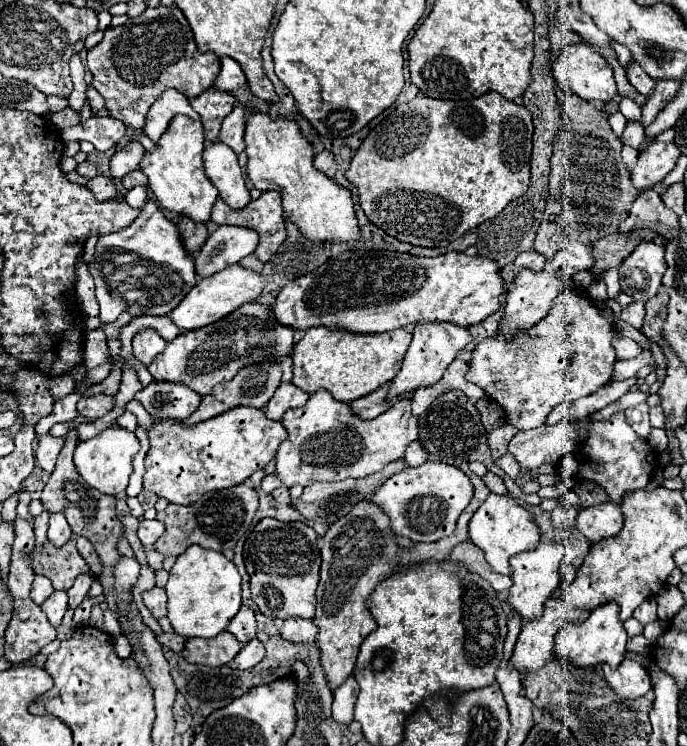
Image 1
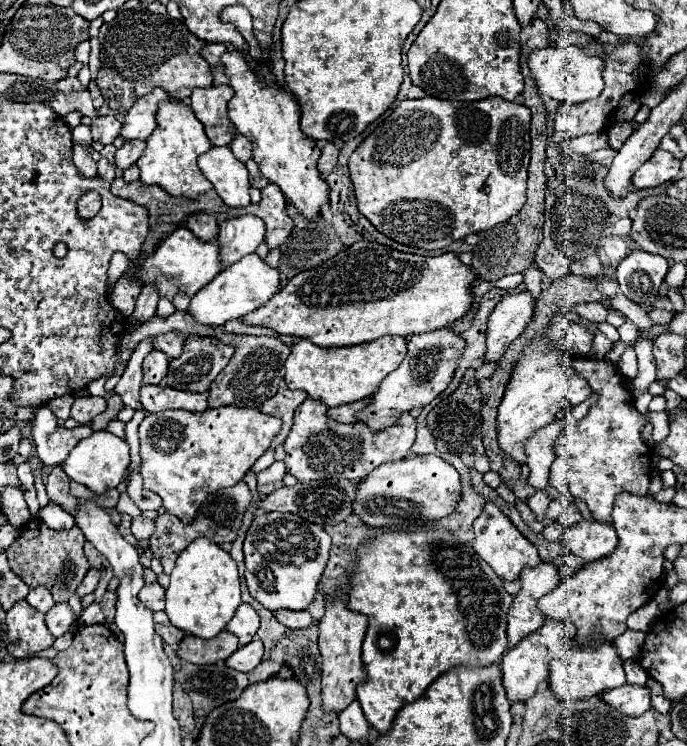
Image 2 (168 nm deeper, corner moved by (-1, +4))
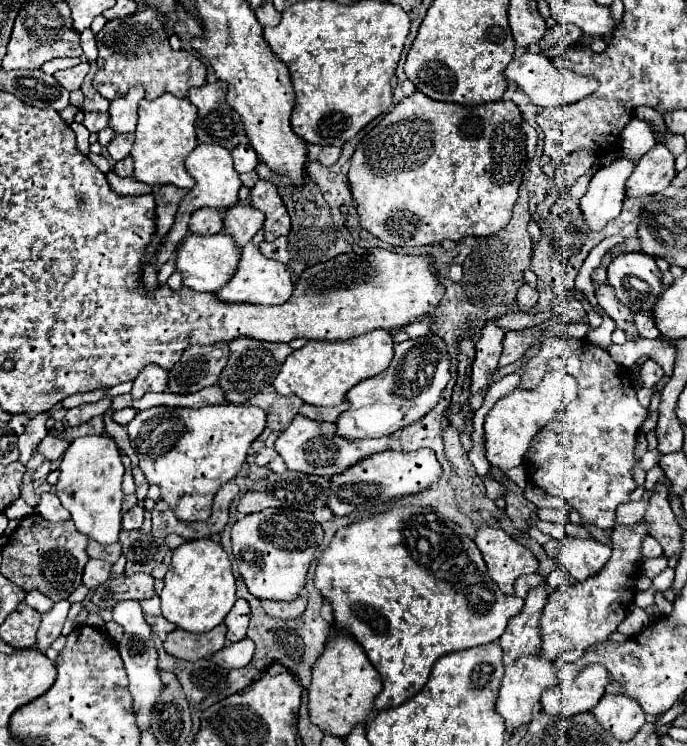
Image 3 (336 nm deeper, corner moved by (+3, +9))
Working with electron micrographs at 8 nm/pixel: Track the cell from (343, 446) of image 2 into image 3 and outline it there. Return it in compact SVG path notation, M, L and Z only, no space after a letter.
M296 415L288 429L280 433L276 439L276 451L292 471L300 473L312 473L312 475L326 475L332 477L336 473L342 473L348 469L348 465L356 465L356 461L370 457L372 453L382 453L390 449L390 441L394 435L382 437L382 439L360 439L360 441L344 441L342 437L336 437L336 425L334 423L320 423L320 421L308 421L306 417Z

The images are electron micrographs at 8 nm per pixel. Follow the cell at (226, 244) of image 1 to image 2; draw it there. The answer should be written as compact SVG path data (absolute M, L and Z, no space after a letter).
M236 216L224 220L218 232L224 266L230 266L242 256L252 254L264 240L264 232L264 222L258 216Z

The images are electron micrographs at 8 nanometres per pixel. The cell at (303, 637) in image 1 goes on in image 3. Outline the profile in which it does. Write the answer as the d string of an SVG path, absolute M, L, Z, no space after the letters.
M298 597L290 603L278 603L278 601L262 601L262 607L264 611L270 615L270 617L276 617L276 619L296 619L304 613L306 609L306 597Z

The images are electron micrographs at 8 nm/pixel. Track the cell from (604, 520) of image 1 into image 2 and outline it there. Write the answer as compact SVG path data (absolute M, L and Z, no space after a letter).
M582 520L572 528L566 528L560 542L570 554L582 558L582 564L588 564L610 556L618 544L618 536L612 524Z

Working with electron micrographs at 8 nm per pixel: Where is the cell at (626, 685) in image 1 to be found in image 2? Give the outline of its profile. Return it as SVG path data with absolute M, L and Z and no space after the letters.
M624 684L624 686L616 688L616 690L604 692L602 700L608 706L612 706L614 710L634 718L634 716L642 716L650 708L650 690L640 688L640 686Z

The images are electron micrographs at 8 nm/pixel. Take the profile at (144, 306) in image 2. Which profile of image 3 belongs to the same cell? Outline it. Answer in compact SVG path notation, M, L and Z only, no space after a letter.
M198 145L186 159L186 169L188 173L192 173L192 177L196 179L196 185L190 189L190 193L184 197L178 213L176 213L176 221L172 225L172 229L168 231L164 243L158 247L156 251L156 261L152 261L154 269L160 269L170 255L174 253L176 245L182 241L182 237L188 233L188 219L192 215L192 211L200 209L200 207L214 207L214 209L228 209L234 207L238 203L238 189L242 187L240 175L236 173L234 165L232 165L232 155L228 149L224 149L222 145Z

